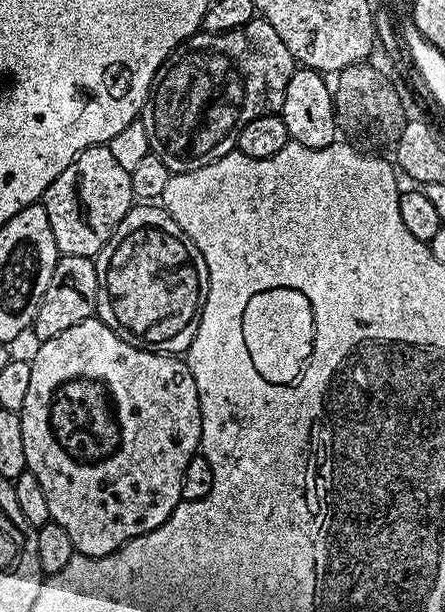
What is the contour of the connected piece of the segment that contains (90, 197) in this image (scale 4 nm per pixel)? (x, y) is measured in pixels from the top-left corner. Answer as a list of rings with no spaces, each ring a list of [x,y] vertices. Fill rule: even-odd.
[[[110,144],[90,145],[75,156],[73,163],[69,163],[69,167],[65,167],[57,179],[53,179],[53,183],[43,192],[41,203],[45,207],[45,215],[49,215],[49,227],[53,227],[53,239],[57,239],[60,254],[94,259],[113,235],[117,223],[121,223],[121,219],[125,219],[131,210],[131,175],[125,171],[125,167],[121,167],[121,163],[117,163],[117,159],[113,159]]]

